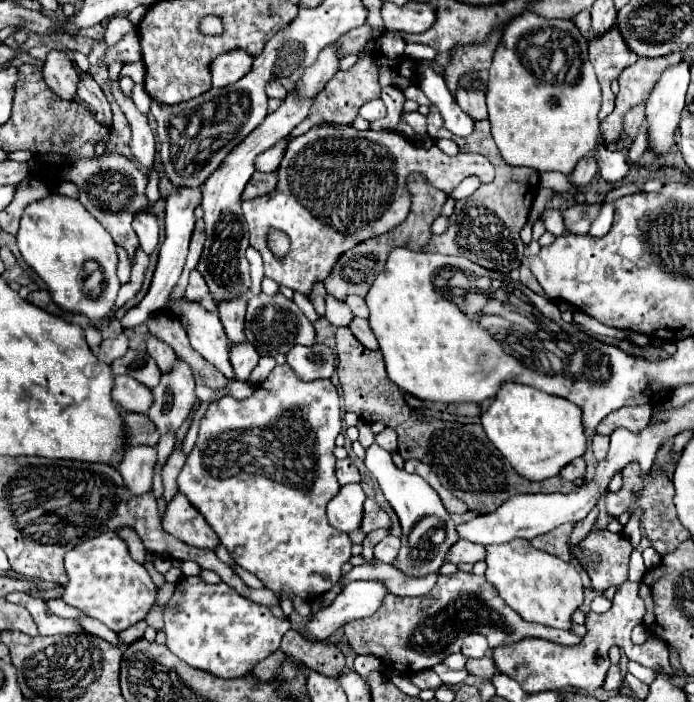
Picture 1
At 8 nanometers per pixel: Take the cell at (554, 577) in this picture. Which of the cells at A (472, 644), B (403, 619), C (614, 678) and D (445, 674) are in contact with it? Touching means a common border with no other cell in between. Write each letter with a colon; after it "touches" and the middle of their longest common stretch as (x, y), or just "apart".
A: apart
B: touches (516, 611)
C: apart
D: apart

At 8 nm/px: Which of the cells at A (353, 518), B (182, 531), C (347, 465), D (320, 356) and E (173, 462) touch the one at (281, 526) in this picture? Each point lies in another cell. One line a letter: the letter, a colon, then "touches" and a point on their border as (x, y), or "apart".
A: touches (326, 515)
B: touches (201, 514)
C: touches (335, 473)
D: touches (303, 379)
E: touches (179, 473)

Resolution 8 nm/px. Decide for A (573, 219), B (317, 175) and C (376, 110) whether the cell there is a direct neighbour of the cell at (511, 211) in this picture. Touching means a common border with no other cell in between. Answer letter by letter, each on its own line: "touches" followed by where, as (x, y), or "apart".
A: apart
B: touches (488, 161)
C: apart

